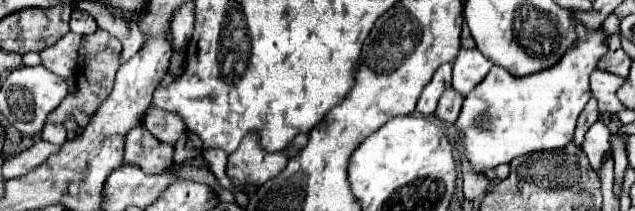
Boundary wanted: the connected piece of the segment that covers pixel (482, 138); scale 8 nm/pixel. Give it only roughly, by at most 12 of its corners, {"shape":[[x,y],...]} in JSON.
{"shape":[[604,29],[558,65],[492,67],[456,131],[474,173],[562,149],[592,97]]}

